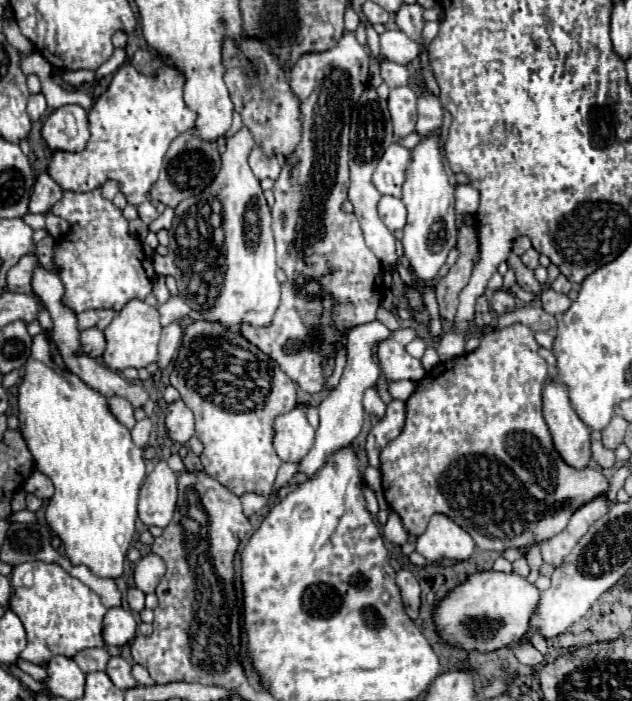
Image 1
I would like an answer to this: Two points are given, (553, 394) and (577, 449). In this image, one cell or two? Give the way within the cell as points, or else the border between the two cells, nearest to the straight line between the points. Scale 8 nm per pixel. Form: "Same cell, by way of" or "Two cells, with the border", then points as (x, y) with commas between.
Same cell, by way of (570, 428)

